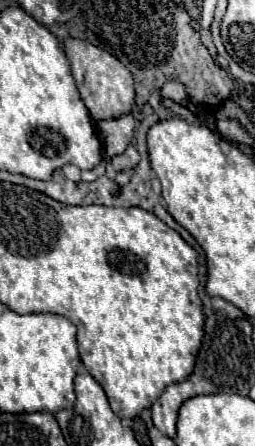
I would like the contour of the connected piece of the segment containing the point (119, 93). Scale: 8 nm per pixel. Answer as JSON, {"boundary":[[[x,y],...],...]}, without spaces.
{"boundary":[[[67,39],[63,43],[63,49],[69,57],[71,73],[73,73],[73,79],[77,83],[77,89],[81,93],[81,99],[85,101],[85,105],[95,121],[119,119],[119,117],[131,113],[131,107],[135,105],[133,77],[117,57],[91,45],[85,39]]]}

